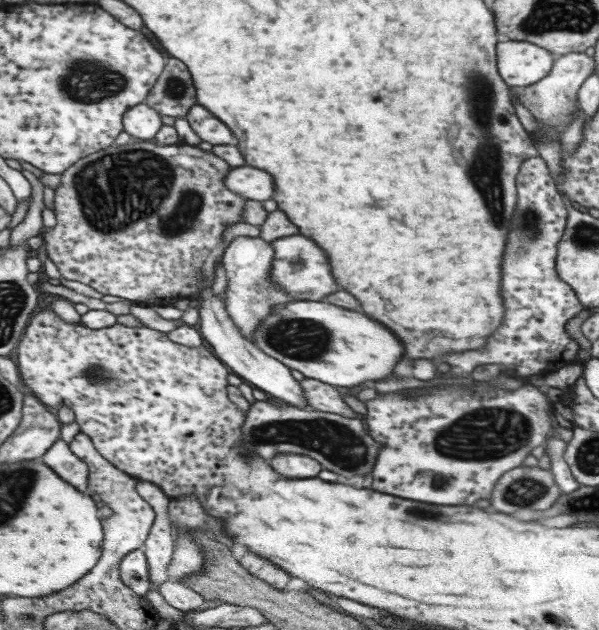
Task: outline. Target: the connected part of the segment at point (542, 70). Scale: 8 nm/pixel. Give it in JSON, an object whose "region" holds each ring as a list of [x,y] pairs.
{"region":[[[505,39],[498,42],[498,71],[510,87],[533,86],[549,73],[555,61],[553,53],[536,43]]]}

